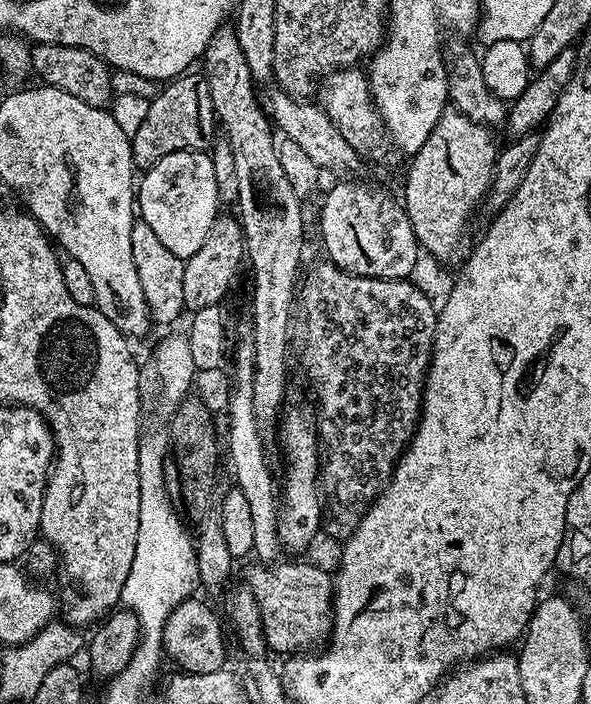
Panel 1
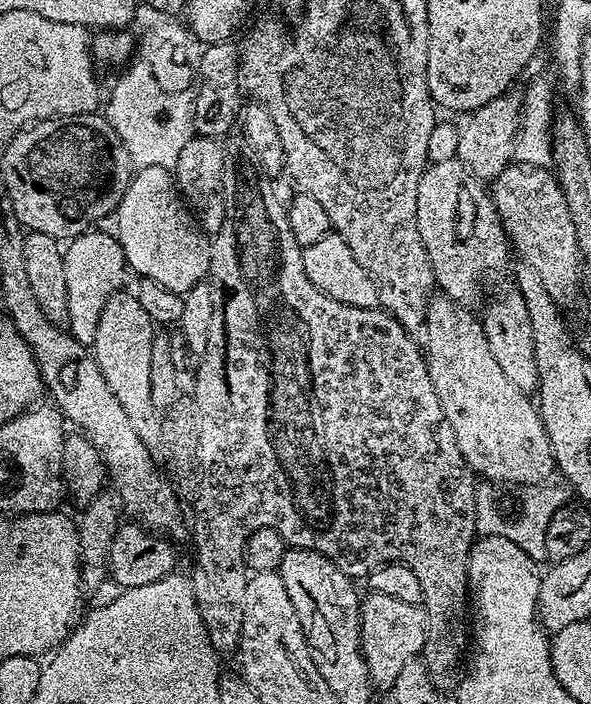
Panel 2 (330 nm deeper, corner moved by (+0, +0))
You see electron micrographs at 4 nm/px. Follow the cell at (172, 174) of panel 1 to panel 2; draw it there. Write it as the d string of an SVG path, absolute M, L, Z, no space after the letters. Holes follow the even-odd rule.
M153 163L141 167L120 200L115 220L115 231L124 248L127 267L141 272L139 275L143 279L153 280L181 294L205 279L206 236L186 207L169 169Z

